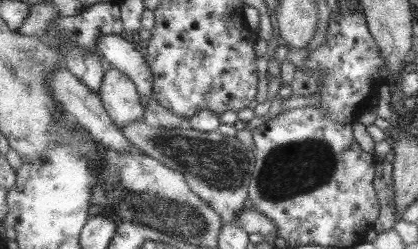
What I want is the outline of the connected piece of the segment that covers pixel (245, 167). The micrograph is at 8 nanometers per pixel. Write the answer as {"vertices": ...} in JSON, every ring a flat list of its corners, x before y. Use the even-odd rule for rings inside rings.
{"vertices":[[143,119,131,121,122,129,129,137,133,150,185,174,191,190,219,214,224,225,237,223,237,215,243,211,248,199,249,184,255,169,255,156,250,148,236,137,224,136,219,130,201,132,190,126,155,128,147,125]]}

